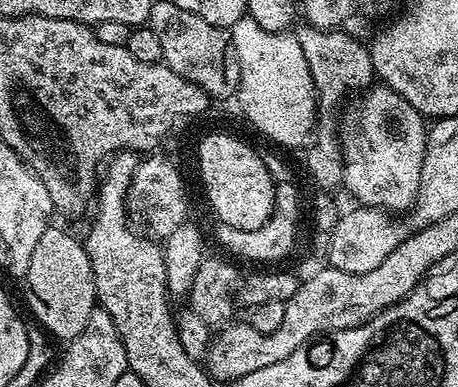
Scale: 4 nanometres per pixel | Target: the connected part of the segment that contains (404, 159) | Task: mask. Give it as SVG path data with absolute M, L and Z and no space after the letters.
M383 84L373 85L365 91L362 109L340 128L342 145L342 184L355 196L359 205L381 208L391 214L409 213L418 196L420 173L423 170L424 154L427 148L428 126L421 112L416 111L407 99Z

